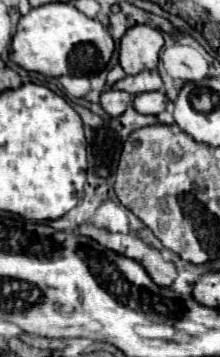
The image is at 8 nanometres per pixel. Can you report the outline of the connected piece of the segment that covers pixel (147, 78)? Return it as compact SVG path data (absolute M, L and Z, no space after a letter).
M141 71L137 75L129 75L113 85L113 89L127 91L129 95L141 95L147 91L159 91L163 89L163 81L157 71Z

